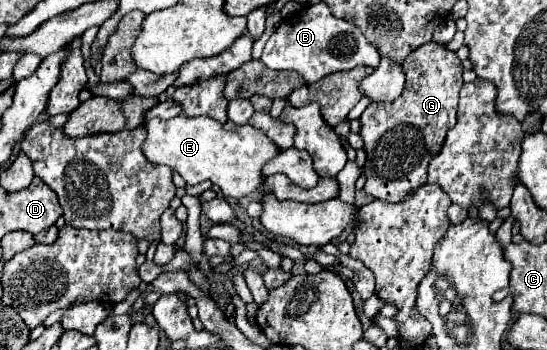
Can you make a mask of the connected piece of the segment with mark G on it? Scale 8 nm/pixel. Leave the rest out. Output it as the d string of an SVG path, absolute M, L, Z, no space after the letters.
M429 42L423 44L421 48L415 48L405 58L403 68L407 76L403 94L393 102L371 102L361 114L361 138L365 142L363 148L367 154L367 162L363 166L363 174L367 182L363 190L369 196L387 202L403 202L409 194L413 194L417 188L421 188L427 182L429 162L433 156L437 156L437 152L441 152L447 130L453 128L457 122L457 102L459 102L459 90L463 86L461 60L455 56L455 52L445 50L437 42Z

